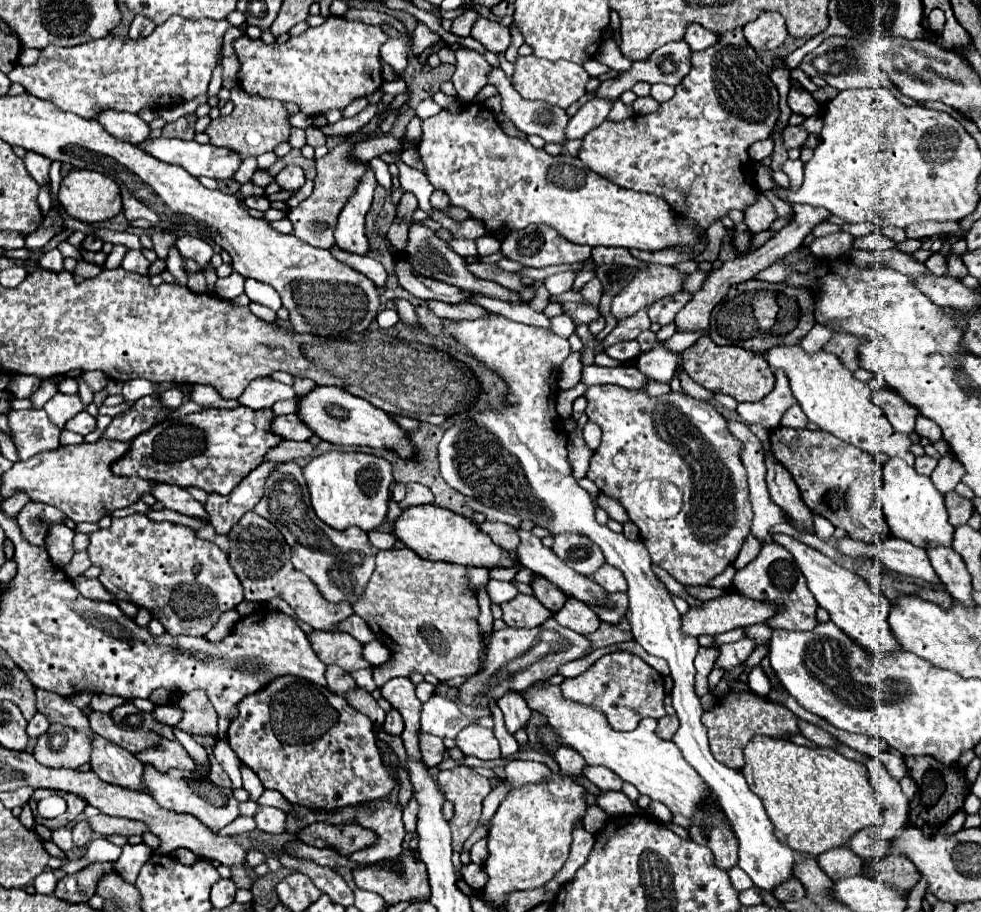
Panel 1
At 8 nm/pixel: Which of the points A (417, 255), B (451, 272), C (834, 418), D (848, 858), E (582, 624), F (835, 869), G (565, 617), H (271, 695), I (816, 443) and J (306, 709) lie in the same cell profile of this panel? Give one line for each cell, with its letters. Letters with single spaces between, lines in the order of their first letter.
A B
C
D F
E G
H J
I

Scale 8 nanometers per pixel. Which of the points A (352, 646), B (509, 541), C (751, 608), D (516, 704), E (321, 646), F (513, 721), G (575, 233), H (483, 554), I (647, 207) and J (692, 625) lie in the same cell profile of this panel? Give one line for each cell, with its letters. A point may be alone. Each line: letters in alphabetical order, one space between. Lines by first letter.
A E
B
C J
D F
G I
H

